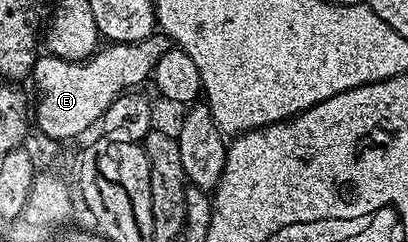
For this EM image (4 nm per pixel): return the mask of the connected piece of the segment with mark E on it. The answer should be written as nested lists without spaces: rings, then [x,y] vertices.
[[[156,31],[148,36],[144,40],[134,41],[133,43],[129,44],[121,44],[119,42],[112,42],[107,46],[104,46],[99,50],[95,51],[93,55],[88,57],[88,59],[83,61],[71,61],[71,60],[64,60],[63,58],[57,58],[54,55],[50,55],[48,53],[42,54],[38,56],[35,60],[34,67],[31,72],[31,80],[33,79],[33,85],[35,87],[35,101],[33,97],[33,119],[37,121],[36,128],[38,132],[43,133],[53,139],[58,141],[65,141],[65,139],[71,139],[83,132],[85,132],[94,122],[100,122],[102,120],[102,116],[105,110],[108,109],[109,103],[113,101],[115,97],[117,97],[122,92],[126,92],[132,90],[133,88],[142,86],[141,84],[144,80],[147,81],[153,74],[153,69],[159,58],[163,56],[167,51],[169,51],[173,47],[173,42],[171,37],[168,36],[166,33],[162,31]]]

